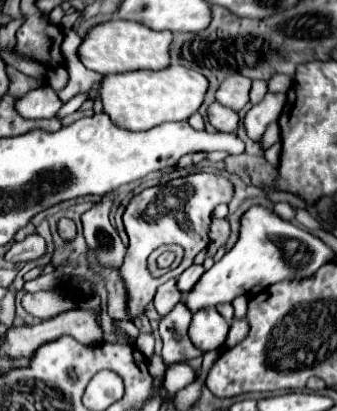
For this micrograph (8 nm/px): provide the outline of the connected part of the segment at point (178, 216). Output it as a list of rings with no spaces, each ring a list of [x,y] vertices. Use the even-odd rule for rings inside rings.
[[[193,173],[187,177],[173,179],[169,183],[157,185],[143,189],[137,193],[129,205],[125,207],[123,213],[123,225],[129,235],[129,247],[125,261],[119,269],[119,275],[125,285],[125,295],[127,295],[127,313],[131,319],[137,319],[145,315],[147,305],[153,301],[153,295],[157,287],[171,277],[179,277],[189,265],[193,265],[193,259],[199,251],[207,249],[209,245],[209,225],[211,225],[211,213],[219,203],[229,203],[233,199],[235,187],[233,183],[217,173]],[[161,245],[181,245],[185,249],[183,263],[169,271],[167,275],[155,279],[147,271],[147,257]]]

